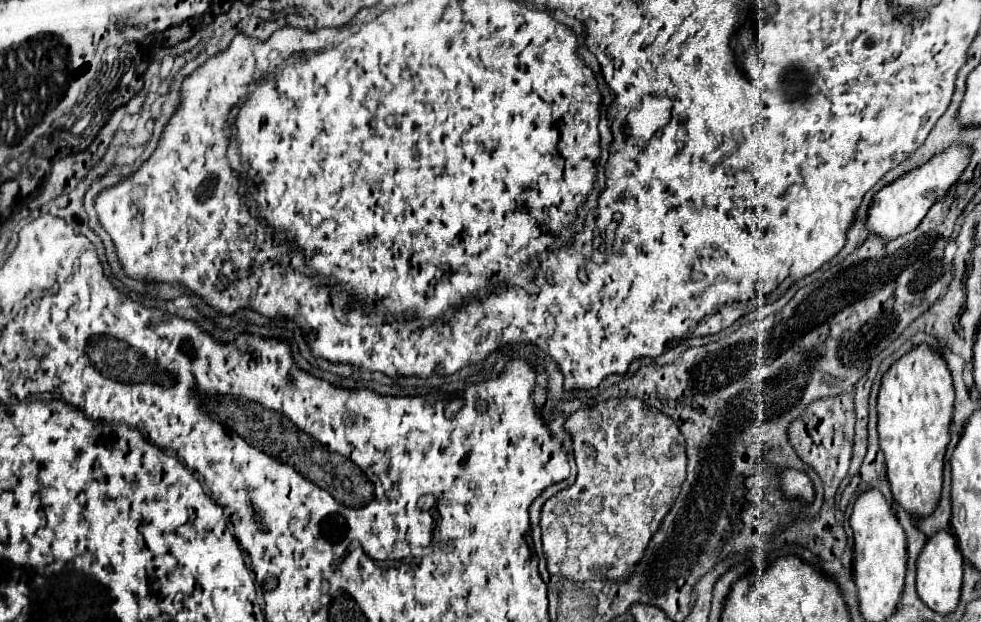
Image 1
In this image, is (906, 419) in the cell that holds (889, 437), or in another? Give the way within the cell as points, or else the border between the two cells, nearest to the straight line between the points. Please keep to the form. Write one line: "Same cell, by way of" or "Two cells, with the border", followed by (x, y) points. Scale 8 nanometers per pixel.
Same cell, by way of (896, 429)

